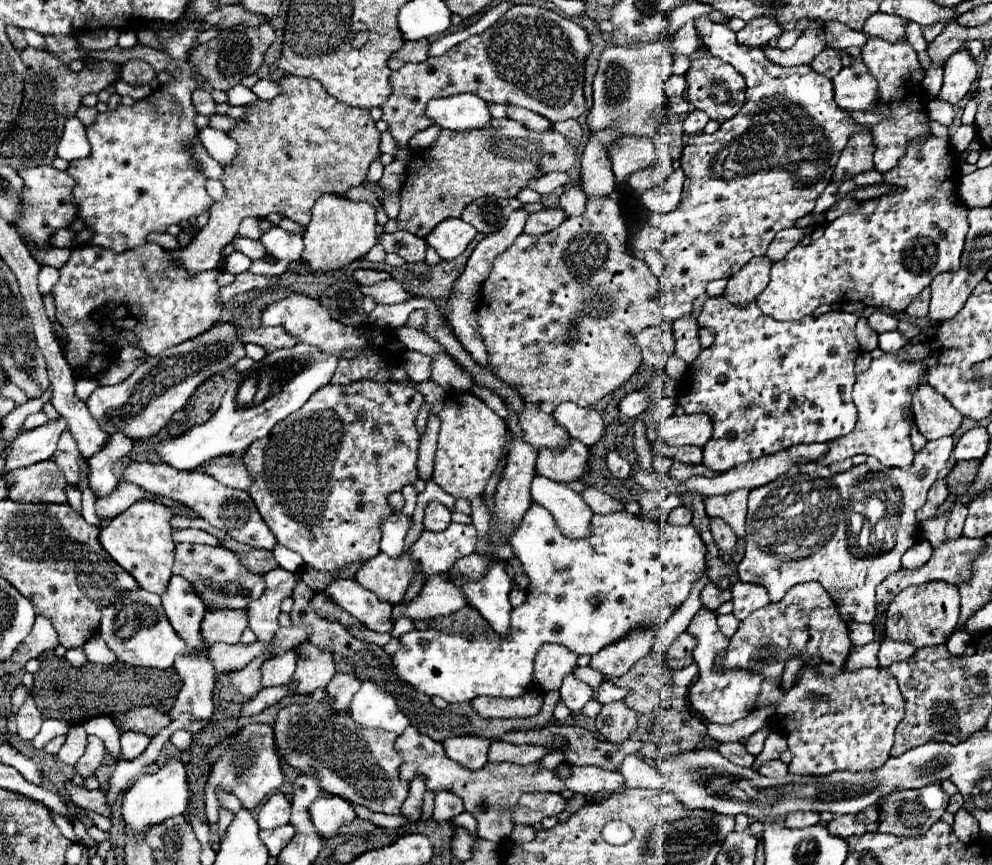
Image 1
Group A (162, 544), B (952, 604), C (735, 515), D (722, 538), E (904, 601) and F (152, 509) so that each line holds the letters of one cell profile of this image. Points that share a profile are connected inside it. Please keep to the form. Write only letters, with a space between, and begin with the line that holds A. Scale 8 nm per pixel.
A F
B E
C
D

